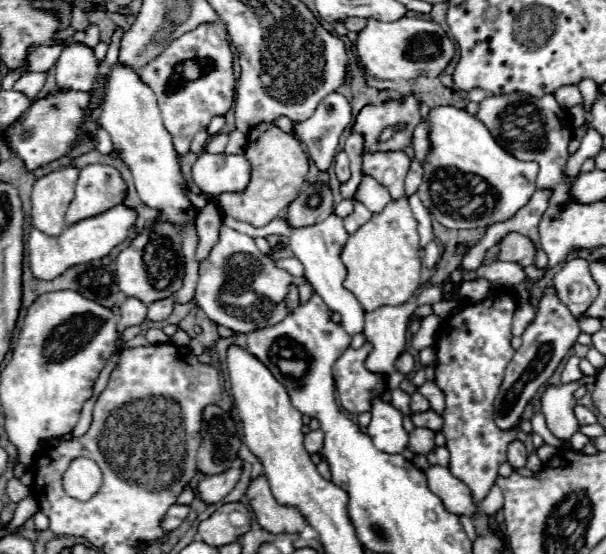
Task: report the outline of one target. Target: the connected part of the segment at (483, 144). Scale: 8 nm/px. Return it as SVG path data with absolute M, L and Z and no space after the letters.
M440 105L432 107L428 117L430 125L430 153L426 155L422 169L422 185L418 189L418 197L424 203L424 207L432 213L432 217L448 227L448 229L478 229L478 227L490 227L498 221L510 219L518 209L522 209L532 193L536 191L536 175L538 175L538 165L536 163L526 163L518 161L510 153L506 153L490 135L490 131L480 123L474 115L466 113L464 109L456 109L450 105Z

